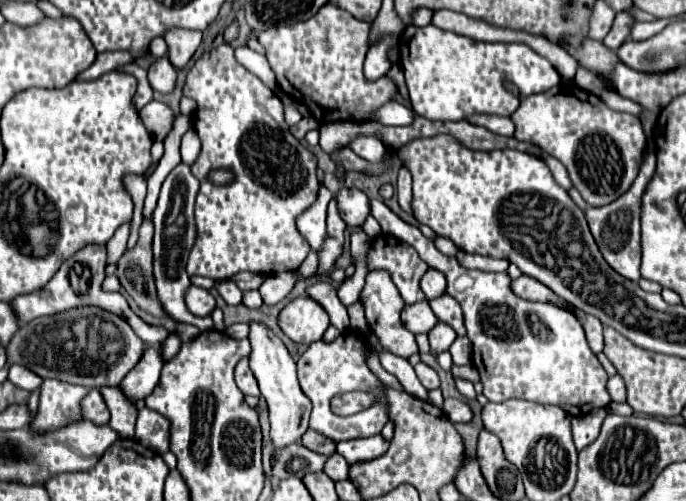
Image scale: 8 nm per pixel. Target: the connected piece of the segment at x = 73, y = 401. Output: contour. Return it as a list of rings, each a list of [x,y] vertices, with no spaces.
[[[44,380],[38,416],[32,422],[32,430],[46,432],[80,420],[80,400],[86,392],[88,388],[66,384],[62,380]]]

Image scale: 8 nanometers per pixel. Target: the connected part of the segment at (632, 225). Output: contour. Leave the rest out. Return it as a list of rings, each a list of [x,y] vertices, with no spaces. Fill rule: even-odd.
[[[646,152],[642,158],[638,178],[634,180],[634,184],[630,186],[630,190],[626,194],[622,194],[618,200],[614,200],[608,206],[586,210],[586,220],[588,220],[590,232],[598,244],[604,260],[610,264],[612,270],[616,270],[620,276],[624,276],[626,280],[632,280],[632,282],[640,280],[640,272],[638,272],[638,264],[640,264],[640,256],[642,256],[640,254],[640,196],[642,196],[646,184],[650,182],[654,168],[656,168],[656,156],[652,152]]]

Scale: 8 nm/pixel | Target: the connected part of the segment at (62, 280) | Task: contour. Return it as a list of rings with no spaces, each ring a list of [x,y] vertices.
[[[88,244],[82,250],[78,250],[76,254],[72,254],[68,260],[62,262],[62,266],[58,268],[58,272],[52,276],[50,284],[46,284],[44,288],[30,292],[30,294],[22,294],[16,296],[10,306],[12,312],[18,320],[18,324],[26,324],[38,316],[50,316],[54,312],[64,312],[82,304],[94,304],[98,308],[110,308],[110,312],[118,312],[118,316],[122,316],[124,320],[128,320],[128,324],[134,328],[134,332],[138,332],[138,336],[148,344],[148,346],[158,346],[168,338],[168,330],[164,326],[152,326],[146,324],[140,316],[136,316],[126,298],[120,292],[108,294],[102,292],[102,280],[104,280],[104,266],[106,266],[106,246],[104,244]]]

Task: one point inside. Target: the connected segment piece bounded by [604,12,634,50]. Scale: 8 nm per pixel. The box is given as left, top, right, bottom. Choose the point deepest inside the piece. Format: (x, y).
(620, 29)

